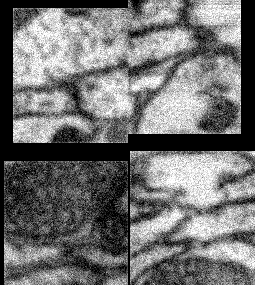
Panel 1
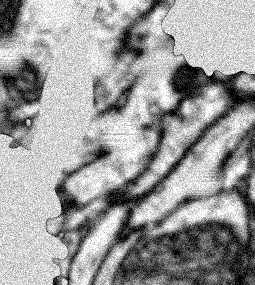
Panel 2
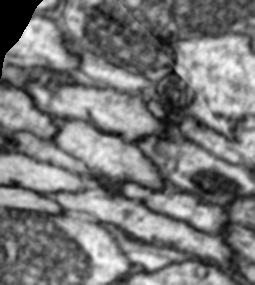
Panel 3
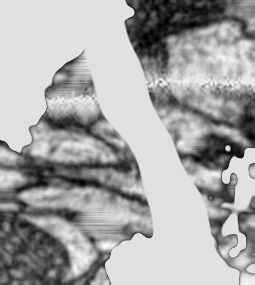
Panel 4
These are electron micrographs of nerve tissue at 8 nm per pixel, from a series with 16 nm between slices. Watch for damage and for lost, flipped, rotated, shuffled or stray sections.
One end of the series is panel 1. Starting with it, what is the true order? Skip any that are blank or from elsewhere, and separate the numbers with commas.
1, 2, 4, 3

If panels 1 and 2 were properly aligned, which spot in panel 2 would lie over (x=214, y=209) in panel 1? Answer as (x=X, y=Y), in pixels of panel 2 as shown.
(x=153, y=191)

